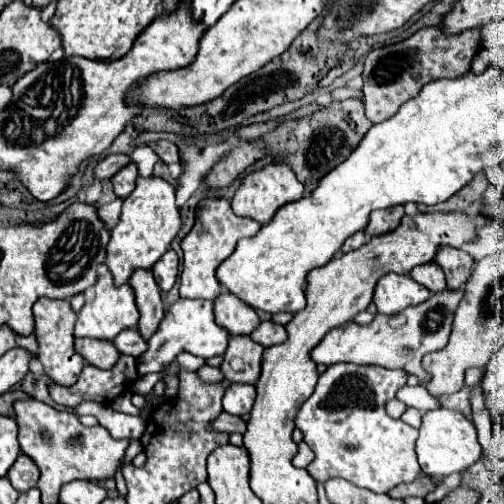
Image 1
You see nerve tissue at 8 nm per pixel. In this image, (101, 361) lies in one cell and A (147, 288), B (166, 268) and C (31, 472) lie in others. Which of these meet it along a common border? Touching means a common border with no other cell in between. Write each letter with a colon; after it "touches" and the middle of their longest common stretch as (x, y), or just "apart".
A: apart
B: apart
C: apart

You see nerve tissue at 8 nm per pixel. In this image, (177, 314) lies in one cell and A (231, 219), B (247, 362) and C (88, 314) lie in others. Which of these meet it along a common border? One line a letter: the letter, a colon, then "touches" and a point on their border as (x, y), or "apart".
A: touches (197, 299)
B: touches (227, 346)
C: apart

